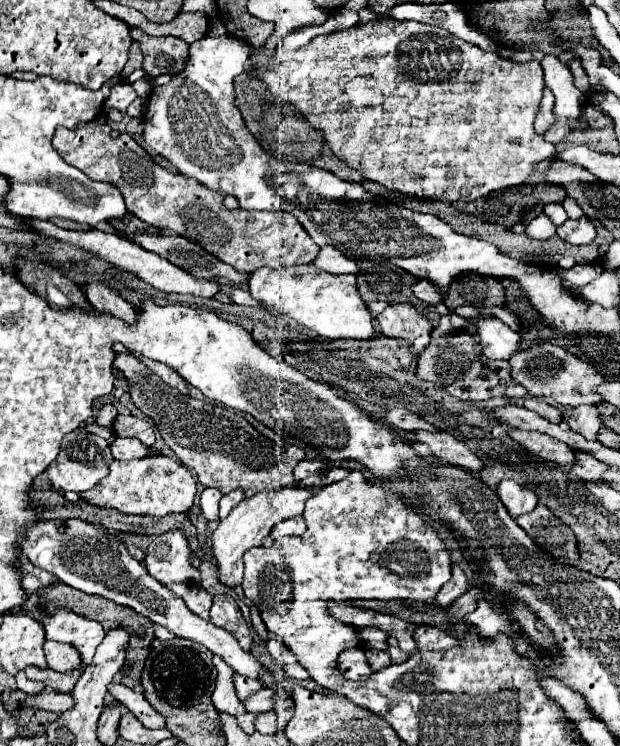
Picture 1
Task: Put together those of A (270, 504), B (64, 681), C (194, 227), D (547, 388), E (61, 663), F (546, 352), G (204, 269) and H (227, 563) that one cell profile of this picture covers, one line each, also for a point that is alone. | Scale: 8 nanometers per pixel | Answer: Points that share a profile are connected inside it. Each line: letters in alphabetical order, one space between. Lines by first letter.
A H
B
C
D F
E
G

